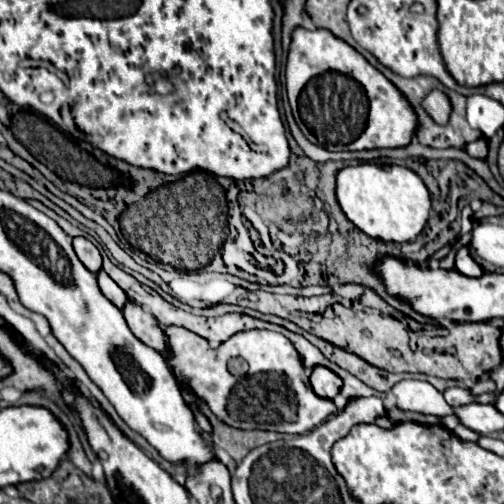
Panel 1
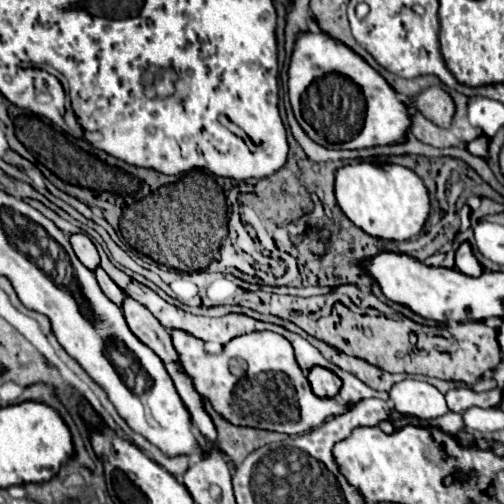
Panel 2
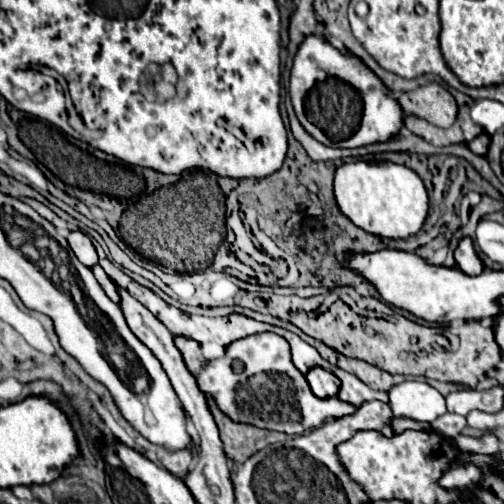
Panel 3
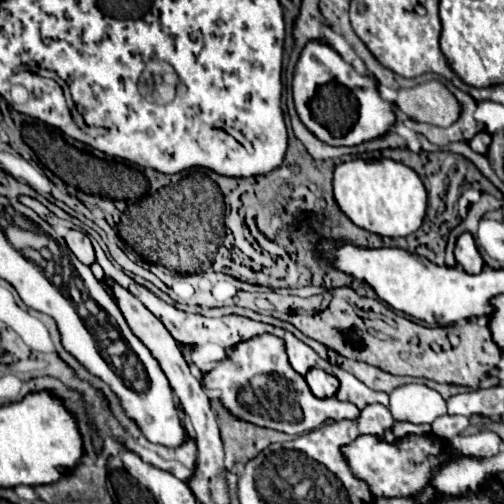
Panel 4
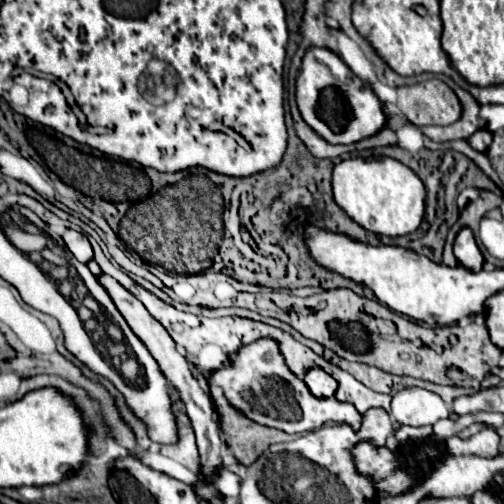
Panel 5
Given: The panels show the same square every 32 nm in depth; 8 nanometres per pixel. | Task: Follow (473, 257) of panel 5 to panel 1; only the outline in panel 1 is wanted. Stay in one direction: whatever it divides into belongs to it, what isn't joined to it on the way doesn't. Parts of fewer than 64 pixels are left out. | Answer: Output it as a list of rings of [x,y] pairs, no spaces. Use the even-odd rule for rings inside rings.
[[[460,248],[458,250],[458,254],[456,254],[456,270],[460,274],[464,274],[464,276],[470,276],[470,278],[480,278],[484,274],[484,270],[470,256],[468,248]]]

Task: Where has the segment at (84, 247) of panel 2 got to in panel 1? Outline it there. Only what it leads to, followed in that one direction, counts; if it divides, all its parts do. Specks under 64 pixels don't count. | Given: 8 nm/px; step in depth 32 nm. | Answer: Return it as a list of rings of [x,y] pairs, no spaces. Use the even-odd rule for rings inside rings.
[[[74,238],[74,252],[78,254],[80,262],[92,272],[92,274],[98,274],[100,268],[102,268],[102,256],[98,252],[98,248],[86,240],[86,238]]]

